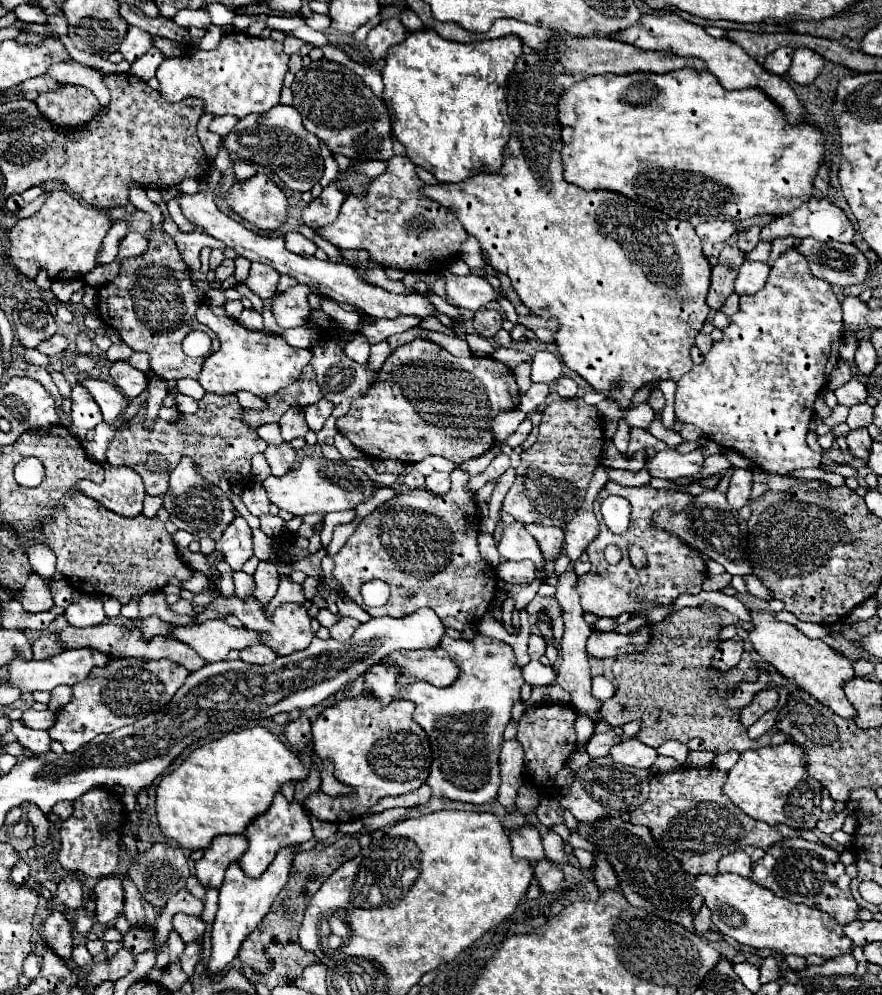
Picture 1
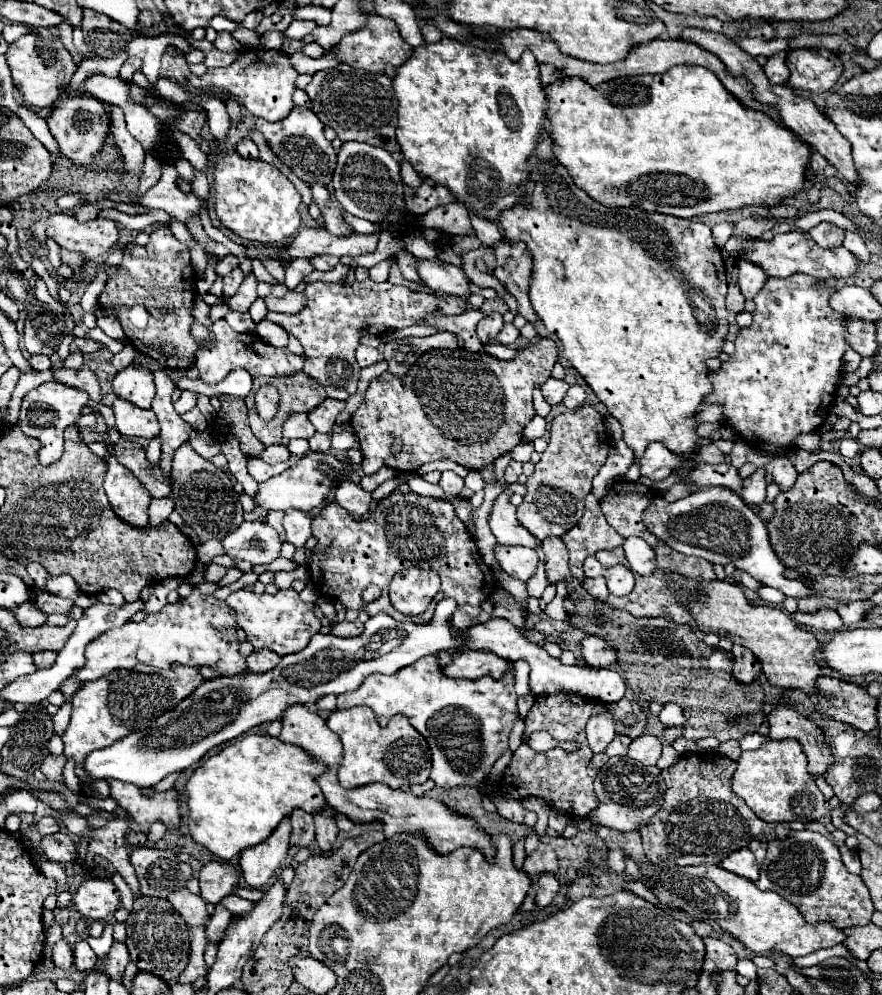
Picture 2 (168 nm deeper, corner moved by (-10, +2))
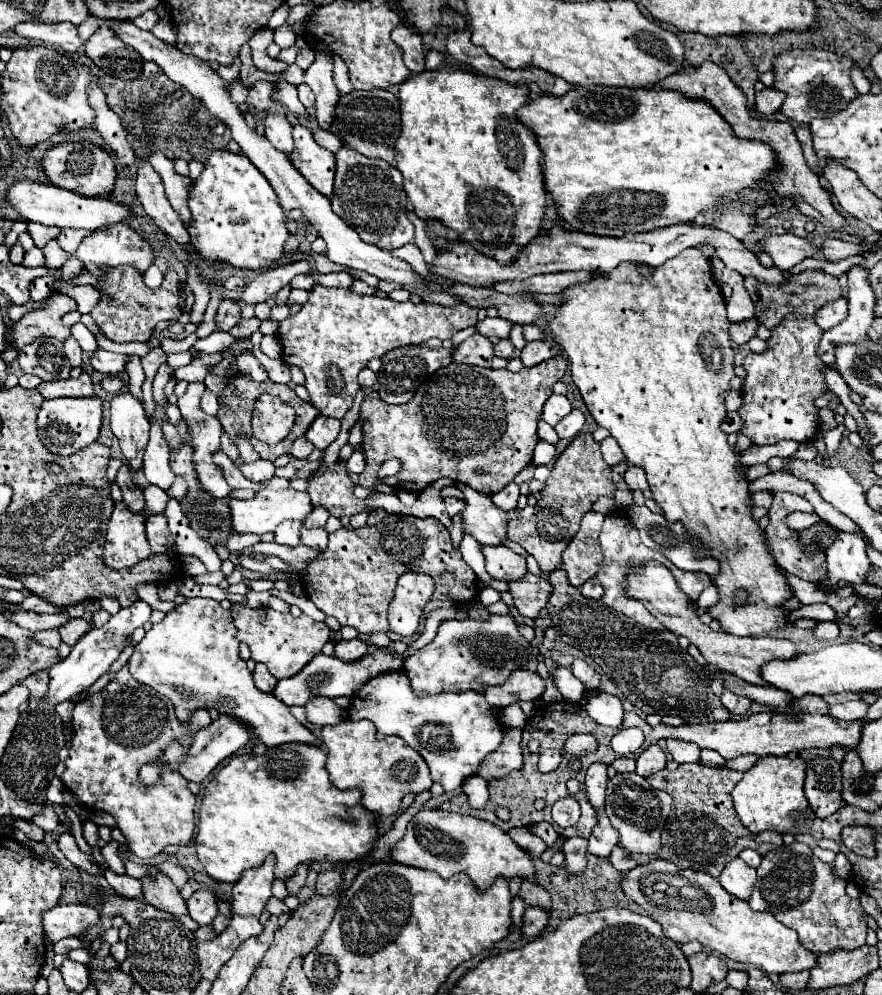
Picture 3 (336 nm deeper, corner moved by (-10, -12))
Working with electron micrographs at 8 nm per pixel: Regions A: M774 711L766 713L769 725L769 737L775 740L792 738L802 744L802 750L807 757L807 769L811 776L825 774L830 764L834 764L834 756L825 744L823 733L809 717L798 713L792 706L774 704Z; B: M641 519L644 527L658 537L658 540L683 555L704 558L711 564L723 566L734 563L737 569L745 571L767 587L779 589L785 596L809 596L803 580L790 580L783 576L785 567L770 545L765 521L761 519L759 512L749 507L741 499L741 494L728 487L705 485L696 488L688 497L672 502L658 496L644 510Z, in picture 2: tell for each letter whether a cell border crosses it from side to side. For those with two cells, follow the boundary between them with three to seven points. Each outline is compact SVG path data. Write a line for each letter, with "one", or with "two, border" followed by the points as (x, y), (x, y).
A: one
B: one

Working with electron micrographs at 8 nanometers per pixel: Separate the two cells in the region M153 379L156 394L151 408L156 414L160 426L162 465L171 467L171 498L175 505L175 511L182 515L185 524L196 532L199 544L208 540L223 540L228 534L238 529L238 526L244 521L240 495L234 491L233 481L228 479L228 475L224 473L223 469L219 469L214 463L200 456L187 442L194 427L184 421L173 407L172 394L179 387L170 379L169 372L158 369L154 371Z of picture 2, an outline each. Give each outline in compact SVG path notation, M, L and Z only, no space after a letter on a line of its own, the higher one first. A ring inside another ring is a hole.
M158 369L153 373L154 386L156 390L151 408L156 414L160 426L160 436L162 438L162 465L171 467L173 454L190 438L194 427L184 421L173 407L172 394L179 388L170 379L169 372Z
M184 443L174 452L170 478L175 511L196 532L199 544L208 540L223 540L243 523L244 510L240 505L240 495L232 487L233 481L228 479L223 469L200 456L190 443Z

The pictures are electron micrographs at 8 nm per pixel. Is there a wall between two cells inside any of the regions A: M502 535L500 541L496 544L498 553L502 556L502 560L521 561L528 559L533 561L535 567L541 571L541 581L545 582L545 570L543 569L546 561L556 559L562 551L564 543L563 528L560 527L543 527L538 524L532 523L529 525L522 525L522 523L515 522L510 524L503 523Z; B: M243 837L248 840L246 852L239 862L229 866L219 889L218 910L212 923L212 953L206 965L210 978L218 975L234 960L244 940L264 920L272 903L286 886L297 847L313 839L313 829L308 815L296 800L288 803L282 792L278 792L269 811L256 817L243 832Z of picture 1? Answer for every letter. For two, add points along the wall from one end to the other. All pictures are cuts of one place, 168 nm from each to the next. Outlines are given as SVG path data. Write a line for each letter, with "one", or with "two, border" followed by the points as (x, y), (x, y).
A: two, border (526, 526), (525, 529), (538, 543), (540, 554), (546, 560)
B: two, border (296, 848), (293, 845), (284, 847), (257, 878), (249, 877), (242, 871), (239, 862)

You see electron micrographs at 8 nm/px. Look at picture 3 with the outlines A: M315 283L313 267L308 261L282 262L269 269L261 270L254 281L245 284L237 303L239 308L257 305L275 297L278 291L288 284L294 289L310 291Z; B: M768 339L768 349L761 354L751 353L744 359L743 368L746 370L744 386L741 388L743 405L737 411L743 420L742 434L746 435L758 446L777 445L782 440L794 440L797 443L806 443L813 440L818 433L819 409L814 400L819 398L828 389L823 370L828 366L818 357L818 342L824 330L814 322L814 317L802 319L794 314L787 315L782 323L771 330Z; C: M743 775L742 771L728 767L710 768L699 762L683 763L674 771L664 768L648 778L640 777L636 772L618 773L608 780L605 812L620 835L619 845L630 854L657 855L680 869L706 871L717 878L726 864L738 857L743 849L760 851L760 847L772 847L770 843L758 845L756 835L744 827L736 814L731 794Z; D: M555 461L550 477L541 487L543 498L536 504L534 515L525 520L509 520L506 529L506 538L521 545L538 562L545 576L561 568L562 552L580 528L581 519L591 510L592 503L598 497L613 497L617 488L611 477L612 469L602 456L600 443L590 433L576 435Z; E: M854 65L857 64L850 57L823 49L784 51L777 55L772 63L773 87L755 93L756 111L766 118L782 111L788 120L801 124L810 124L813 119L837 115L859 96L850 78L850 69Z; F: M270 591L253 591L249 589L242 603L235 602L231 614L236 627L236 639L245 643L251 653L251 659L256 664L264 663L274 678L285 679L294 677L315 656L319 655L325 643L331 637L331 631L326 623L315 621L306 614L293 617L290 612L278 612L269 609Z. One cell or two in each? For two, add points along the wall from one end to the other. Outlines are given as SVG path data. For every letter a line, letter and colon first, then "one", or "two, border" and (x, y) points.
A: two, border (312, 273), (296, 274), (289, 281), (289, 284)
B: one
C: two, border (647, 778), (650, 785), (672, 798), (657, 854)
D: one
E: two, border (772, 87), (780, 90), (784, 95), (779, 110)
F: two, border (240, 603), (248, 608), (266, 606)

